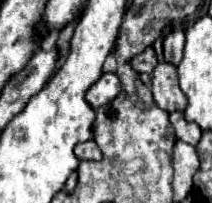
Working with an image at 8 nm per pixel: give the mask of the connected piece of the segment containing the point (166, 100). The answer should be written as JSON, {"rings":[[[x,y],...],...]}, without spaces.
{"rings":[[[162,62],[152,72],[152,94],[156,104],[166,112],[182,112],[188,104],[186,94],[178,86],[176,66]]]}

